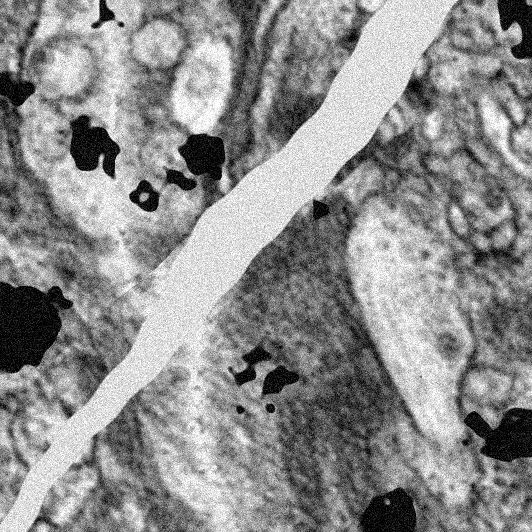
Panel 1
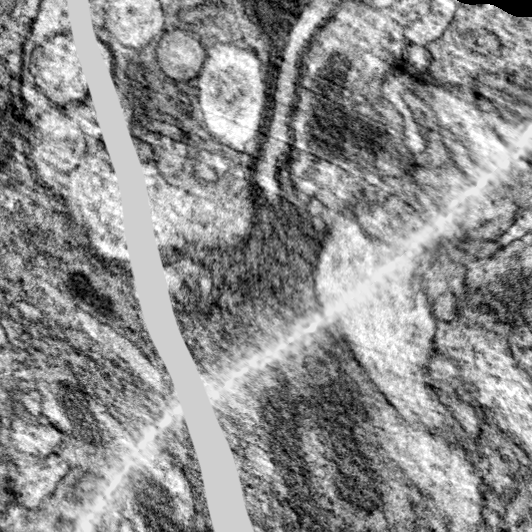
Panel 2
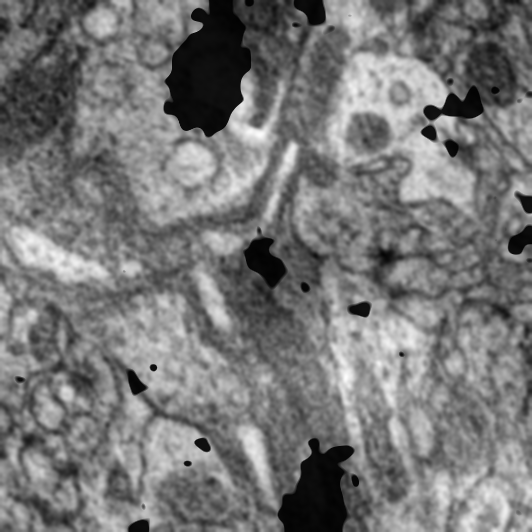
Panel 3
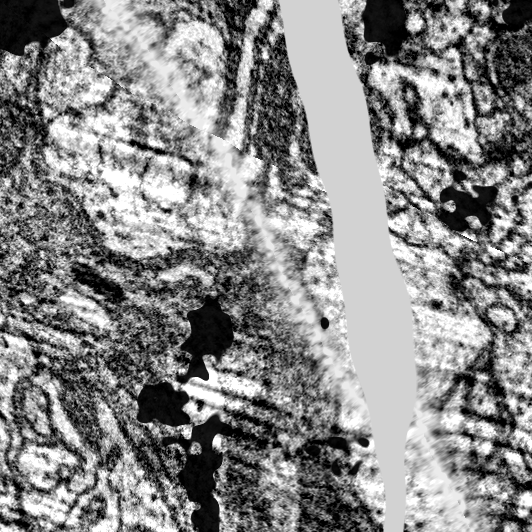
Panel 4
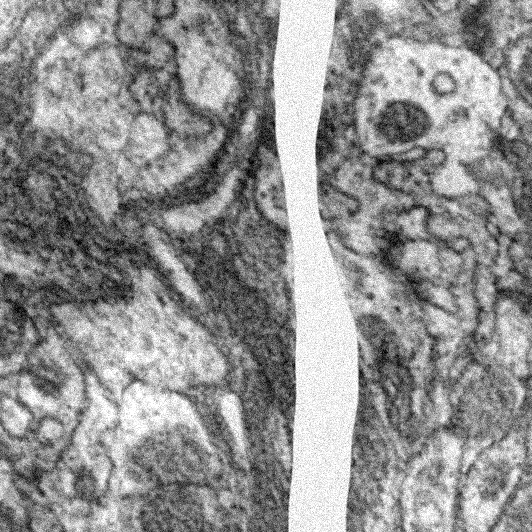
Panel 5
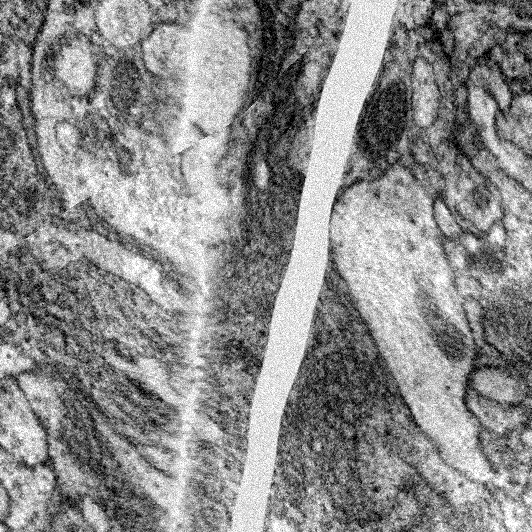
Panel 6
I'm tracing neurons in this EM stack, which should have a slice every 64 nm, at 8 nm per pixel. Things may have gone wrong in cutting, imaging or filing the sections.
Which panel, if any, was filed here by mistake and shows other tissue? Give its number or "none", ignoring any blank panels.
none

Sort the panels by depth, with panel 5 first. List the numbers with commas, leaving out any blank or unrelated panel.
5, 3, 4, 2, 1, 6

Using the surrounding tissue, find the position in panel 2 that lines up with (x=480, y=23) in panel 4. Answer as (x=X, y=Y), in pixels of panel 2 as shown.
(x=491, y=63)

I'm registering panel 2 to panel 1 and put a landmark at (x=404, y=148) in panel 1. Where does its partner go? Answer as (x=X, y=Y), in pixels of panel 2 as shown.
(x=385, y=155)

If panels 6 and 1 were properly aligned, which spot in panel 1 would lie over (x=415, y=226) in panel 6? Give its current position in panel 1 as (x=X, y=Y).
(x=430, y=232)

